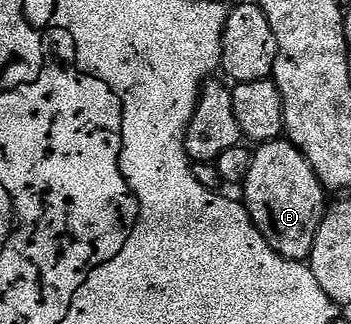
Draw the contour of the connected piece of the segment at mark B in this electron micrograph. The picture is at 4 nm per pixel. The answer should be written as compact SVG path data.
M285 139L261 142L253 150L252 167L248 171L248 179L244 186L244 204L250 214L252 223L264 235L264 239L274 250L290 261L305 262L312 251L312 243L316 243L316 231L322 222L322 215L328 208L327 190L322 188L317 175L312 171L308 159L302 152Z

